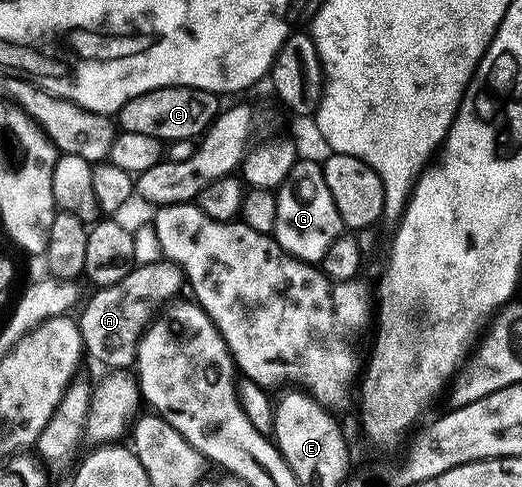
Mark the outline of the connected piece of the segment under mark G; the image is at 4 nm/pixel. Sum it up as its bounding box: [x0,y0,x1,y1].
[273,160,345,262]

